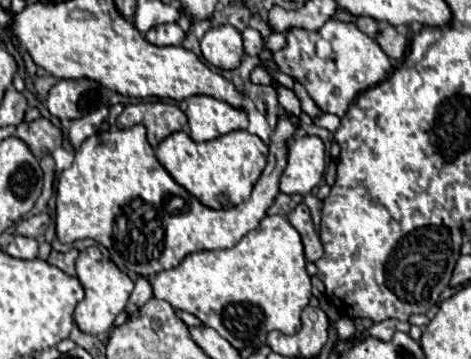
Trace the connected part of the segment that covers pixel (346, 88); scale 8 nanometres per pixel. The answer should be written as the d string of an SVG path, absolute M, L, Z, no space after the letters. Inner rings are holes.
M328 20L320 30L302 30L294 28L286 34L286 46L272 54L272 62L278 66L280 72L288 74L292 80L300 82L316 106L326 114L336 114L342 118L348 110L348 104L370 86L376 86L384 76L390 72L392 64L388 56L382 52L378 42L356 28L352 22L342 20ZM318 38L324 38L332 44L332 54L326 60L316 56L314 44Z

